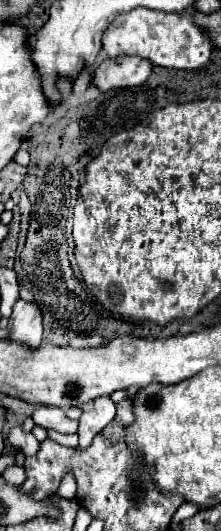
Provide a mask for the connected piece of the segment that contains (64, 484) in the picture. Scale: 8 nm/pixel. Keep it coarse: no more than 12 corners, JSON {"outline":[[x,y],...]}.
{"outline":[[72,473],[61,481],[57,494],[76,497],[77,483]]}

